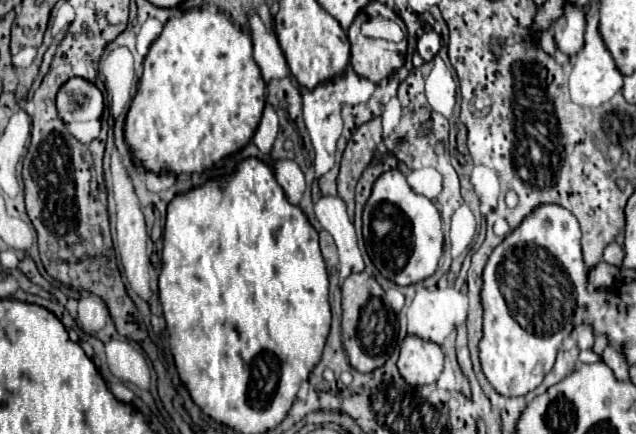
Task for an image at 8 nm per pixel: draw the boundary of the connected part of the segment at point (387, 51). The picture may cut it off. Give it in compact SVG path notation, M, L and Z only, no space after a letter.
M358 16L348 30L348 38L352 44L352 68L354 72L358 72L358 76L378 84L380 80L388 78L390 74L394 74L404 66L407 38L403 38L400 42L366 38L360 32L362 22L364 18Z

